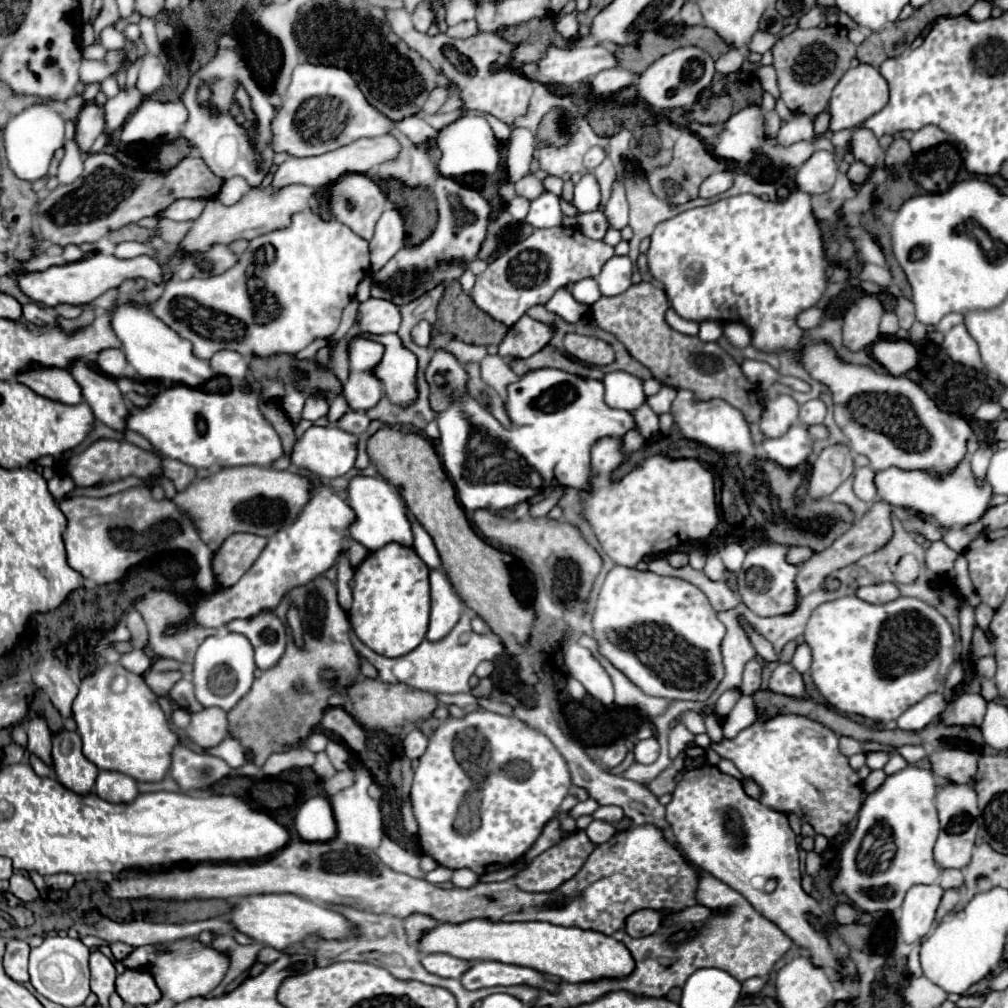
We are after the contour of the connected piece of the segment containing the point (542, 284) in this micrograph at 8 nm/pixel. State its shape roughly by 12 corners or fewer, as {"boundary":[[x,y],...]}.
{"boundary":[[535,229],[477,275],[471,299],[511,327],[597,277],[611,245]]}

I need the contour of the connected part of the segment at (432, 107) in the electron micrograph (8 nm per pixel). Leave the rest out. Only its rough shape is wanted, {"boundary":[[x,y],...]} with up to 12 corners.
{"boundary":[[447,89],[429,95],[423,113],[437,113],[447,99]]}

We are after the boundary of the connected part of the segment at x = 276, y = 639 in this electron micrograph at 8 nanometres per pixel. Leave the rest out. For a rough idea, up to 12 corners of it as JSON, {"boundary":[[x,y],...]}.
{"boundary":[[275,611],[227,623],[255,649],[255,665],[271,669],[285,653],[287,631]]}

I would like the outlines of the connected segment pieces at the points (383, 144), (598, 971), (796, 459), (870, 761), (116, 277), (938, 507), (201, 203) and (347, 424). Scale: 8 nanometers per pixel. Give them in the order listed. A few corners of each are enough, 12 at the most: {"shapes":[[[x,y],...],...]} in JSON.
{"shapes":[[[397,137],[359,139],[325,155],[287,159],[271,187],[323,189],[397,159]],[[439,923],[419,953],[531,967],[627,977],[615,937],[551,923]],[[791,425],[777,439],[765,437],[769,459],[795,469],[811,455],[805,425]],[[887,751],[867,755],[871,769],[883,769],[889,761]],[[95,253],[21,273],[27,297],[47,307],[87,305],[125,279],[159,283],[149,255]],[[969,461],[937,479],[925,471],[875,473],[877,495],[965,527],[989,505]],[[179,199],[163,211],[173,221],[197,219],[205,199]],[[347,411],[335,425],[361,435],[371,419],[363,411]]]}

